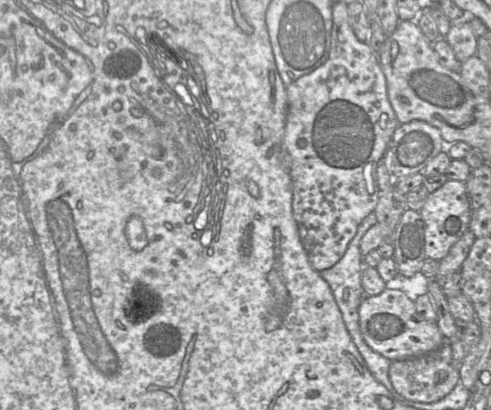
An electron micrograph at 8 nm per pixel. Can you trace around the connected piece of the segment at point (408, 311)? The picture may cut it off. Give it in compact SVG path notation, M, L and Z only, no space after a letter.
M386 288L378 295L367 295L359 307L359 324L365 342L390 361L418 357L436 350L446 339L437 322L422 319L415 302L401 290Z

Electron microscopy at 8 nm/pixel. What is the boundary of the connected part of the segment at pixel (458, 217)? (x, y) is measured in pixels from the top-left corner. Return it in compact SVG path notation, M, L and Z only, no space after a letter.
M447 180L440 188L429 193L420 214L424 221L426 257L440 261L465 231L469 230L471 206L465 182Z

